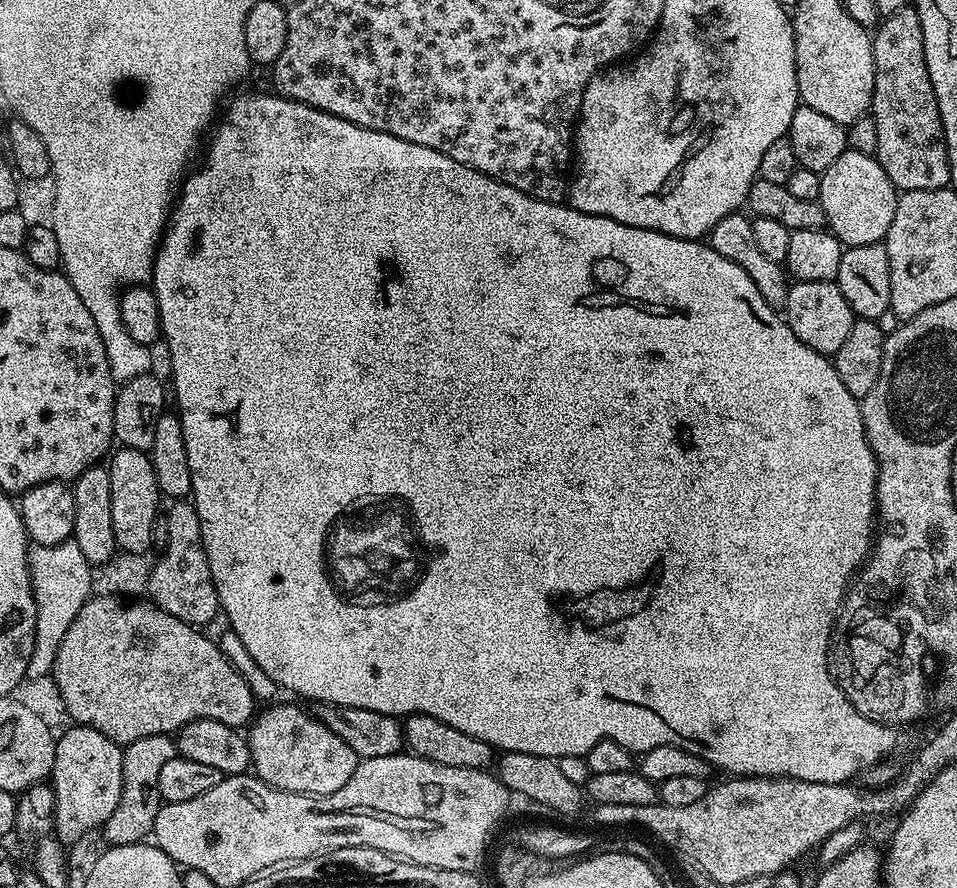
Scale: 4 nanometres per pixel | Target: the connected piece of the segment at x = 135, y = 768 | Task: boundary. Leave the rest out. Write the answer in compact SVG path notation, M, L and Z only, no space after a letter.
M168 734L143 736L123 745L122 798L106 825L109 845L139 844L151 837L154 818L158 818L158 810L162 803L158 790L158 770L162 770L162 766L166 766L166 762L173 760L177 754L176 741Z

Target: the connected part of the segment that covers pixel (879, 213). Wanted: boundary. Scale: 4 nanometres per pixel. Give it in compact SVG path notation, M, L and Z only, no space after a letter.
M849 150L820 173L819 204L825 212L827 231L849 248L883 241L890 230L890 222L894 222L897 199L898 190L890 178L886 178L886 170L882 170L875 156Z

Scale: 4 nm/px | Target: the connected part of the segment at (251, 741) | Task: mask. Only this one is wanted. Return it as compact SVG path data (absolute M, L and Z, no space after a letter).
M292 704L276 705L271 705L272 708L264 712L262 710L248 728L250 734L248 733L247 742L251 750L251 765L255 775L277 791L329 796L335 790L340 790L350 780L351 774L359 764L360 757L357 753L309 711L306 713Z

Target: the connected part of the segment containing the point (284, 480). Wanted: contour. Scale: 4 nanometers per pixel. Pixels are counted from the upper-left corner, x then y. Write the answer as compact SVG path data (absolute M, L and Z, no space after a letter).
M237 91L237 92L236 92L236 93L235 93L235 96L236 96L236 95L237 95L237 96L236 96L236 100L232 100L232 99L229 99L229 100L228 100L228 101L227 101L227 104L228 104L228 103L229 103L229 104L228 104L228 109L226 109L226 110L225 110L225 112L224 112L224 117L222 117L222 116L223 116L223 112L222 112L222 115L221 115L221 116L220 116L220 117L219 117L219 120L220 120L220 119L221 119L221 120L220 120L220 125L218 125L218 124L219 124L219 120L218 120L218 123L217 123L217 124L216 124L216 125L215 125L215 128L216 128L216 127L217 127L217 128L216 128L216 133L214 133L214 134L213 134L213 136L212 136L212 141L210 141L210 142L209 142L209 144L208 144L208 153L206 153L206 154L205 154L205 156L204 156L204 161L202 161L202 162L201 162L201 164L200 164L200 169L198 169L198 170L197 170L197 172L192 172L192 171L189 171L189 172L188 172L188 173L187 173L187 175L185 175L185 176L184 176L184 177L183 177L183 180L182 180L182 183L181 183L181 184L180 184L180 185L179 185L179 188L178 188L178 195L177 195L177 196L176 196L176 197L175 197L175 200L174 200L174 207L173 207L173 208L172 208L172 209L171 209L171 212L170 212L170 219L169 219L169 221L168 221L168 223L167 223L167 225L166 225L166 227L165 227L165 230L164 230L164 235L163 235L163 237L162 237L162 239L161 239L161 241L160 241L160 243L159 243L159 245L158 245L158 247L157 247L157 250L156 250L156 261L155 261L155 262L154 262L154 266L153 266L153 267L152 267L152 278L151 278L151 281L150 281L150 287L151 287L151 290L152 290L152 293L154 293L154 294L155 294L155 296L156 296L156 297L157 297L157 298L158 298L158 310L159 310L159 311L160 311L160 330L161 330L161 333L162 333L162 340L163 340L163 343L165 343L165 342L166 342L166 343L168 343L168 356L169 356L169 358L170 358L170 359L172 359L172 384L171 384L171 380L170 380L170 388L171 388L171 391L172 391L172 388L173 388L173 390L174 390L174 391L176 391L176 404L177 404L177 406L176 406L176 405L175 405L175 407L176 407L176 408L177 408L177 409L178 409L178 415L179 415L179 417L180 417L180 421L181 421L181 422L182 422L182 434L183 434L183 435L184 435L184 441L185 441L185 442L186 442L186 458L187 458L187 459L188 459L188 461L189 461L189 462L190 462L190 474L191 474L191 475L192 475L192 495L191 495L191 497L190 497L190 500L191 500L191 503L192 503L192 504L193 504L193 505L194 505L194 516L195 516L195 519L197 519L197 520L199 520L199 521L200 521L200 540L201 540L201 541L202 541L202 542L203 542L203 544L204 544L204 553L205 553L205 554L206 554L206 558L207 558L207 559L208 559L208 565L209 565L209 566L210 566L210 574L211 574L211 575L212 575L212 581L213 581L213 582L214 582L214 586L215 586L215 587L216 587L216 593L217 593L217 594L218 594L218 598L219 598L219 599L220 599L220 606L221 606L221 609L222 609L222 612L223 612L223 615L225 615L225 614L226 614L226 615L228 615L228 624L227 624L227 627L228 627L228 628L229 628L229 629L231 629L231 631L234 631L234 632L236 632L236 634L237 634L237 636L238 636L238 638L240 638L240 639L241 639L241 640L242 640L242 645L243 645L243 646L246 646L246 650L248 650L248 651L249 651L249 652L250 652L250 656L251 656L251 657L252 657L252 659L253 659L253 660L254 660L254 662L256 662L256 663L257 663L257 664L258 664L258 666L260 666L260 667L261 667L261 668L262 668L262 670L264 670L264 671L265 671L265 672L266 672L266 674L268 674L268 675L269 675L269 676L270 676L270 678L271 678L271 679L273 679L273 680L274 680L274 682L275 682L275 683L276 683L276 684L278 684L278 685L279 685L279 687L280 687L280 688L281 688L281 689L283 689L283 691L284 691L284 692L286 692L286 691L288 691L288 692L297 692L297 694L298 694L298 695L300 695L300 696L305 696L305 698L306 698L306 699L308 699L308 700L312 700L312 701L311 701L311 702L319 702L319 703L321 703L321 704L337 704L337 705L338 705L338 706L350 706L350 707L351 707L351 708L361 708L361 709L362 709L362 710L374 710L374 711L375 711L375 712L377 712L377 713L378 713L378 714L386 714L386 715L387 715L387 716L395 716L395 717L397 717L397 718L403 718L403 717L405 717L405 716L413 716L413 714L415 714L415 712L417 712L417 713L418 713L418 714L430 714L430 718L438 718L438 719L439 719L439 720L441 720L441 721L442 721L442 722L446 722L446 726L454 726L454 730L462 730L462 734L470 734L470 735L471 735L471 736L473 736L473 737L474 737L474 738L482 738L482 742L486 742L486 743L487 743L487 744L489 744L489 745L490 745L490 747L491 747L491 748L493 748L493 749L494 749L494 750L499 750L499 751L500 751L500 752L501 752L501 753L505 753L505 752L521 752L521 753L522 753L522 754L538 754L538 755L539 755L539 756L550 756L550 757L553 757L553 758L559 758L559 757L561 757L561 756L583 756L583 757L587 757L587 754L588 754L588 751L589 751L589 750L590 750L590 746L594 746L594 745L595 745L595 744L596 744L596 743L598 743L598 741L599 741L599 740L613 740L613 741L614 741L614 742L618 742L618 746L622 746L622 747L623 747L623 748L627 748L627 749L628 749L628 751L629 751L629 752L631 752L631 753L633 753L633 754L643 754L643 753L646 753L646 752L648 752L648 751L649 751L649 750L650 750L650 749L651 749L651 748L653 748L653 747L654 747L654 746L662 746L662 745L663 745L663 744L669 744L669 745L670 745L670 746L678 746L678 747L679 747L679 748L681 748L681 749L682 749L682 750L686 750L686 751L687 751L687 752L689 752L689 753L690 753L690 754L694 754L694 755L695 755L695 756L697 756L697 757L698 757L698 758L702 758L702 759L703 759L703 760L704 760L704 761L706 761L706 763L708 763L708 764L709 764L709 766L712 766L712 765L715 765L715 760L716 760L716 748L724 748L724 747L726 747L726 746L727 746L727 744L729 744L729 746L730 746L730 747L732 747L732 748L736 748L736 756L737 756L737 758L738 758L738 759L740 759L740 760L741 760L741 762L742 762L742 763L744 763L744 764L760 764L760 763L764 763L764 764L780 764L780 768L778 768L778 772L779 772L779 775L782 775L782 776L788 776L788 777L790 777L790 779L792 779L792 780L805 780L805 781L806 781L806 782L826 782L826 783L827 783L827 784L846 784L846 783L849 783L849 781L851 781L851 780L852 780L852 779L853 779L853 778L852 778L852 777L851 777L851 776L856 776L856 775L858 775L858 774L859 774L859 772L860 772L860 775L861 775L861 774L864 774L864 773L867 773L867 771L868 771L868 769L869 769L869 768L873 768L873 766L874 766L874 765L876 765L876 764L878 764L878 763L881 763L881 762L884 762L884 761L887 761L887 760L888 760L888 759L889 759L889 757L888 757L888 755L890 755L890 754L891 754L891 752L892 752L892 751L894 751L894 750L895 750L895 748L896 748L896 732L897 732L897 729L896 729L896 728L895 728L895 727L892 727L892 726L889 726L889 725L887 725L887 724L879 724L879 723L878 723L878 722L874 722L874 721L873 721L873 720L871 720L871 719L870 719L870 718L866 718L866 717L865 717L865 716L863 716L863 715L862 715L862 714L858 714L858 710L856 710L856 709L855 709L855 708L854 708L854 706L853 706L853 705L852 705L852 703L851 703L851 702L849 702L849 700L848 700L848 699L847 699L847 698L846 698L846 694L845 694L845 693L844 693L844 692L843 692L843 690L842 690L842 689L840 689L840 687L838 687L838 686L837 686L837 684L836 684L836 679L834 679L834 678L833 678L833 677L832 677L832 676L831 676L831 674L829 674L829 672L828 672L828 646L829 646L829 643L830 643L830 641L831 641L831 638L832 638L832 634L833 634L833 631L834 631L834 629L835 629L835 626L836 626L836 618L837 618L837 616L839 616L839 615L840 615L840 606L841 606L841 604L843 604L843 602L844 602L844 598L845 598L845 595L846 595L846 593L847 593L847 591L848 591L848 589L849 589L849 587L850 587L850 581L851 581L851 580L852 580L852 579L853 579L853 577L855 577L855 576L856 576L856 575L857 575L857 572L858 572L858 570L859 570L859 569L861 569L861 568L863 568L863 567L864 567L864 565L865 565L865 563L866 563L866 561L867 561L867 559L868 559L868 557L869 557L869 555L870 555L870 553L871 553L871 551L872 551L872 549L873 549L873 547L874 547L874 531L873 531L873 532L872 532L872 523L873 523L873 524L874 524L874 525L875 525L875 524L876 524L876 523L877 523L877 520L878 520L878 513L877 513L877 510L876 510L876 455L875 455L875 454L874 454L874 450L873 450L873 449L872 449L872 447L871 447L871 446L870 446L870 442L869 442L869 441L868 441L868 439L867 439L867 438L866 438L866 430L865 430L865 429L864 429L864 423L863 423L863 422L862 422L862 410L861 410L861 409L860 409L860 406L861 406L861 401L858 401L858 400L856 400L856 399L855 399L855 398L854 398L854 394L850 394L850 390L846 390L846 385L844 385L844 384L843 384L843 383L842 383L842 378L838 378L838 370L837 370L837 369L836 369L836 366L835 366L835 363L833 363L833 361L832 361L832 360L831 360L831 359L829 359L829 357L827 357L827 356L823 356L823 355L822 355L822 354L821 354L821 353L820 353L820 352L815 352L815 351L814 351L814 350L810 350L810 346L806 346L806 342L802 342L802 341L801 341L801 340L799 340L799 339L798 339L798 337L797 337L797 336L796 336L796 335L795 335L795 334L794 334L794 330L790 330L790 326L789 326L789 325L788 325L788 322L787 322L787 319L785 319L785 317L784 317L784 316L783 316L783 315L781 315L781 313L780 313L780 312L779 312L779 311L777 311L777 309L774 309L774 308L772 308L772 307L771 307L771 306L769 306L769 305L768 305L768 303L767 303L767 302L766 302L766 298L762 298L762 294L758 294L758 286L754 286L754 282L750 282L750 274L746 274L746 270L742 270L742 266L738 266L738 265L737 265L737 264L736 264L736 263L735 263L735 262L730 262L730 258L722 258L722 254L718 254L718 250L714 250L714 249L713 249L713 248L711 248L711 246L709 246L709 244L708 244L708 243L706 243L706 242L701 242L701 241L700 241L700 240L679 240L679 239L678 239L678 238L674 238L674 237L673 237L673 236L667 236L667 235L666 235L666 234L662 234L662 233L661 233L661 232L655 232L655 231L654 231L654 230L646 230L646 229L645 229L645 228L639 228L639 227L638 227L638 226L626 226L626 225L625 225L625 224L623 224L623 223L622 223L622 222L614 222L614 218L606 218L606 217L605 217L605 216L595 216L595 215L594 215L594 214L586 214L586 213L585 213L585 212L580 212L580 211L579 211L579 210L577 210L577 208L574 208L574 207L571 207L571 206L569 206L569 205L568 205L568 204L567 204L567 203L562 203L562 204L551 204L551 203L550 203L550 202L542 202L542 201L541 201L541 200L539 200L539 199L538 199L538 198L534 198L534 197L533 197L533 196L527 196L527 195L526 195L526 194L522 194L522 190L514 190L514 186L506 186L506 185L505 185L505 184L503 184L503 183L502 183L502 182L498 182L498 181L497 181L497 180L495 180L495 179L494 179L494 178L490 178L490 177L489 177L489 176L487 176L487 175L486 175L486 174L482 174L482 173L481 173L481 172L479 172L479 171L478 171L478 170L474 170L474 169L473 169L473 168L471 168L471 167L470 167L470 166L466 166L466 165L465 165L465 164L463 164L463 163L462 163L462 162L454 162L454 158L450 158L450 157L449 157L449 156L447 156L447 155L446 155L446 154L442 154L442 153L441 153L441 152L439 152L439 151L438 151L438 150L430 150L430 146L418 146L418 145L417 145L417 144L415 144L415 143L414 143L414 142L406 142L406 141L405 141L405 140L403 140L403 139L402 139L402 138L394 138L394 134L386 134L386 133L385 133L385 132L379 132L379 131L378 131L378 130L370 130L370 129L369 129L369 128L363 128L363 127L362 127L362 126L358 126L358 125L357 125L357 124L355 124L355 123L354 123L354 122L346 122L346 121L345 121L345 120L343 120L343 119L342 119L342 118L338 118L338 117L337 117L337 116L335 116L335 115L334 115L334 114L326 114L326 113L325 113L325 112L323 112L323 111L322 111L322 110L318 110L318 109L317 109L317 108L311 108L311 107L310 107L310 106L306 106L306 105L305 105L305 104L303 104L303 103L302 103L302 102L298 102L298 101L297 101L297 100L287 100L287 98L286 98L286 97L285 97L285 96L281 96L281 95L279 95L279 94L273 94L273 93L272 93L272 92L271 92L271 91L268 91L268 92L269 92L269 93L268 93L268 92L240 92L240 93L239 93L239 92L240 92L240 91Z

